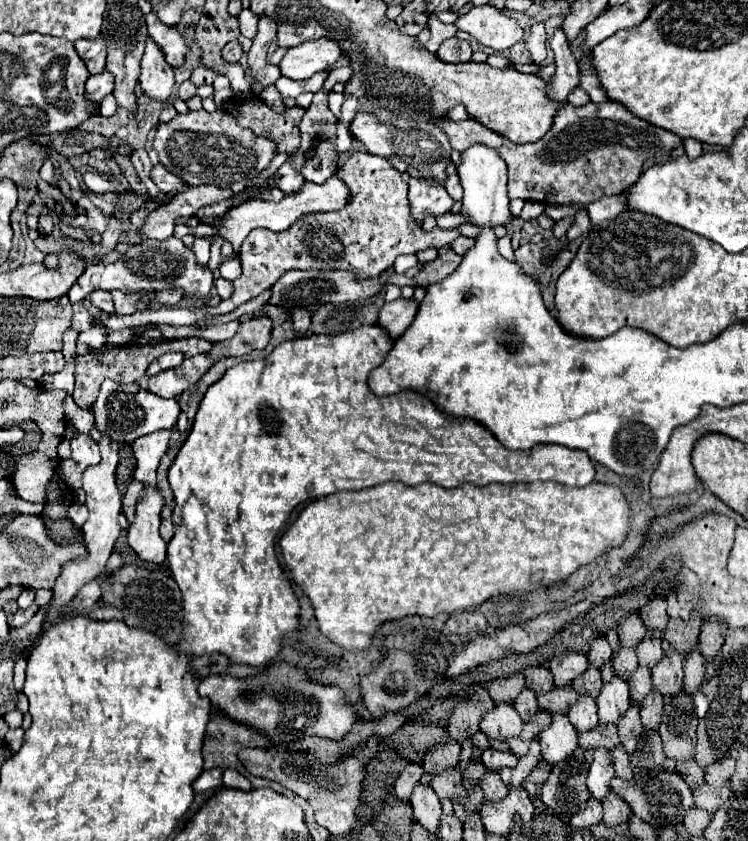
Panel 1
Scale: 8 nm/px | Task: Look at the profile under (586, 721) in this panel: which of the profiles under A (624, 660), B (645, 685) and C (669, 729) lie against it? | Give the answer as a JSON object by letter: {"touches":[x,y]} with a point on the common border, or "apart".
{"A":"apart","B":"apart","C":"apart"}

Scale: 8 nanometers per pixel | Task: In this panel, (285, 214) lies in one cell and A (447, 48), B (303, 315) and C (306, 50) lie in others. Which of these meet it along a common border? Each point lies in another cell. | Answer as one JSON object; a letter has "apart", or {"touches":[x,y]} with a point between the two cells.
{"A":"apart","B":"apart","C":"apart"}

